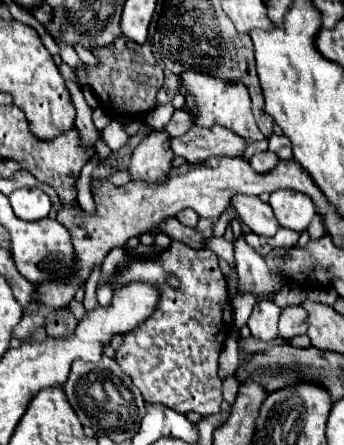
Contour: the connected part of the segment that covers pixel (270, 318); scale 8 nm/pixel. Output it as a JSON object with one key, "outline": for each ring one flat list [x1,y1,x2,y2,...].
{"outline":[[259,302,257,308,253,308,249,316,249,330,251,336,269,342,277,338,277,322,279,322,279,312,281,308,275,302]]}

